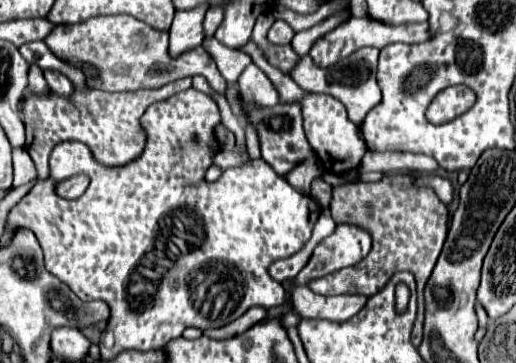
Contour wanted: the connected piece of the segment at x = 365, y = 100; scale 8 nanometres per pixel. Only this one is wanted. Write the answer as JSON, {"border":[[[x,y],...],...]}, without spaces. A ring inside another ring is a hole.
{"border":[[[364,46],[364,48],[358,48],[354,54],[350,54],[348,58],[344,58],[328,68],[320,68],[314,64],[314,60],[310,56],[303,56],[290,76],[302,90],[324,92],[324,94],[332,94],[334,98],[338,98],[346,106],[348,118],[356,126],[360,126],[362,120],[366,118],[366,114],[380,102],[380,88],[376,84],[377,66],[378,48]]]}

